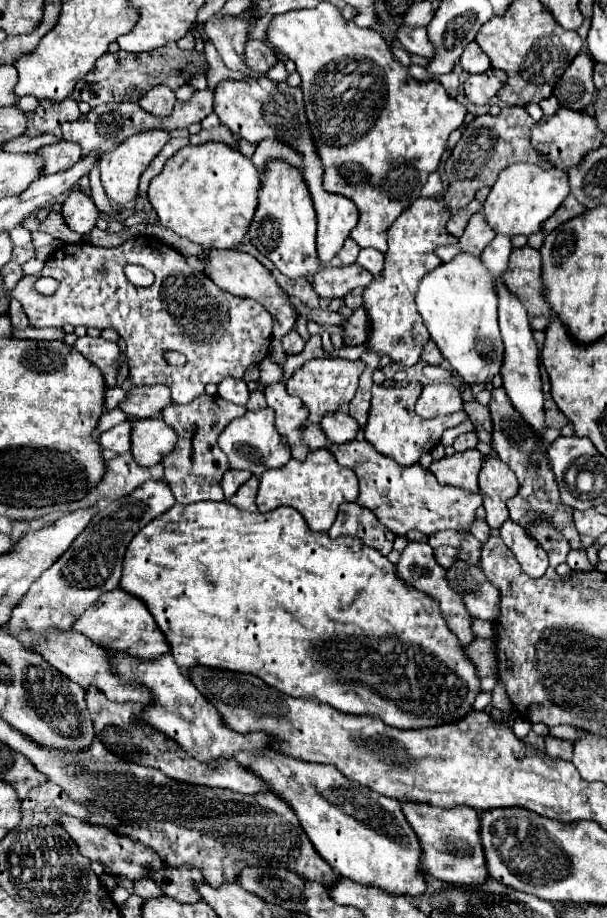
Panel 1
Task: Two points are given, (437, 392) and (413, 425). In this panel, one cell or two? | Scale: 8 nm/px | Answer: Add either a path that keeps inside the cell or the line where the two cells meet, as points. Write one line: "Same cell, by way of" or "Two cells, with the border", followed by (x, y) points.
Two cells, with the border (423, 387), (422, 394), (420, 395), (418, 401), (416, 401), (415, 406), (416, 413), (422, 419), (434, 419), (439, 416), (449, 415), (463, 410)

